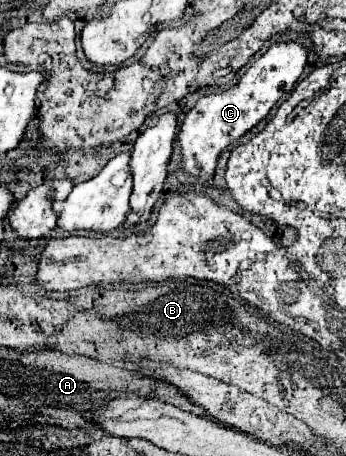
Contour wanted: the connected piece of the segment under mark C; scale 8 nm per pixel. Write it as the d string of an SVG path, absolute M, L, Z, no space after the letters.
M274 42L242 76L240 80L224 90L212 92L196 102L196 106L186 114L180 126L180 148L182 148L182 168L202 180L208 180L214 174L216 160L224 148L238 140L244 132L254 128L270 108L288 94L302 70L306 66L308 50L298 42Z

